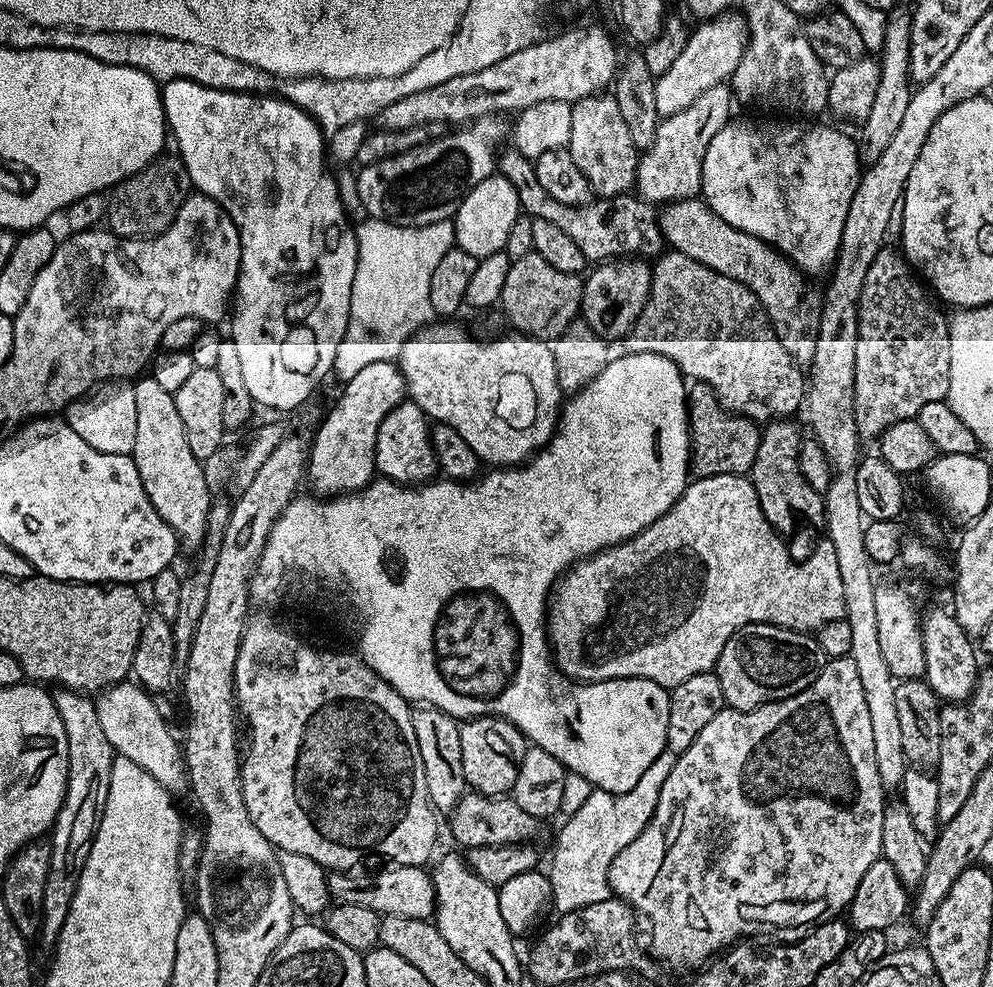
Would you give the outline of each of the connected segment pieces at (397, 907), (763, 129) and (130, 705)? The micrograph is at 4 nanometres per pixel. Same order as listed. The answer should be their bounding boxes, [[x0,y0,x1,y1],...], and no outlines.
[[327,864,436,920],[701,119,862,275],[95,682,186,790]]

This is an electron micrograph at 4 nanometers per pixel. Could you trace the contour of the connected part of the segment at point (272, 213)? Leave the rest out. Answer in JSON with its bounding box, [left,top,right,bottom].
[163,80,358,412]

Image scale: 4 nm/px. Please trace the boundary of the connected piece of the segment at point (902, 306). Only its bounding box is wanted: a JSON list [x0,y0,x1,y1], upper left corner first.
[856,246,950,438]

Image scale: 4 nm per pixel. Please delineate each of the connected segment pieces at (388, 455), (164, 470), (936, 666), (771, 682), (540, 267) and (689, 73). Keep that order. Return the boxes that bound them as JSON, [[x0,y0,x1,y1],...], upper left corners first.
[[376,398,437,486],[130,374,214,554],[922,607,977,702],[715,624,826,712],[498,251,584,342],[654,11,748,118]]

